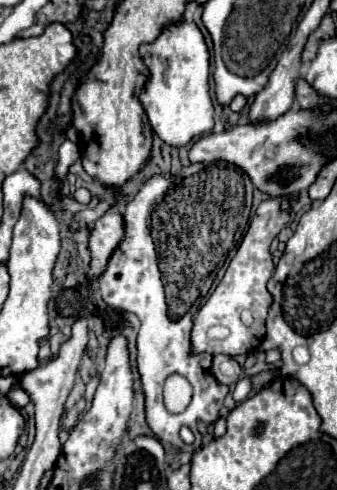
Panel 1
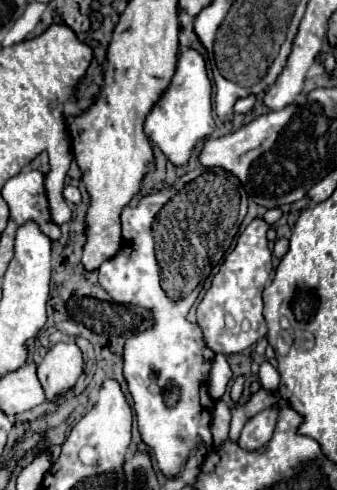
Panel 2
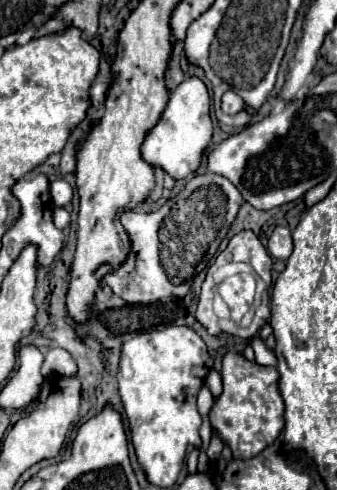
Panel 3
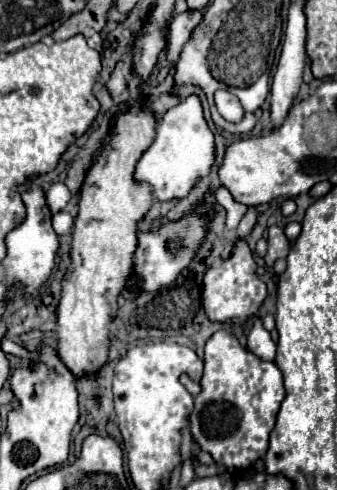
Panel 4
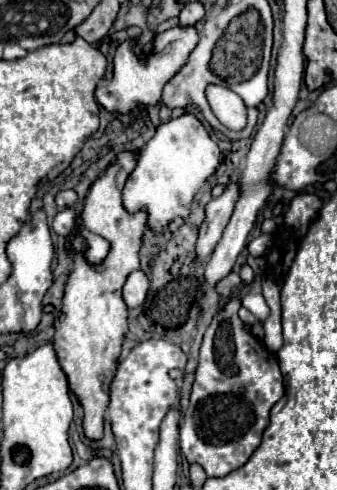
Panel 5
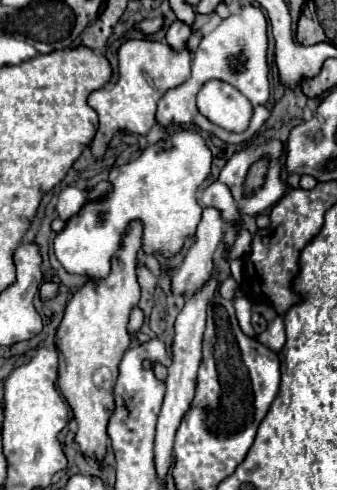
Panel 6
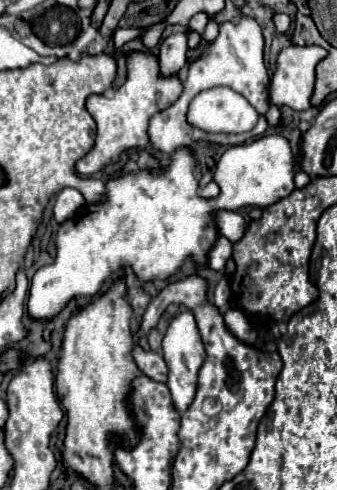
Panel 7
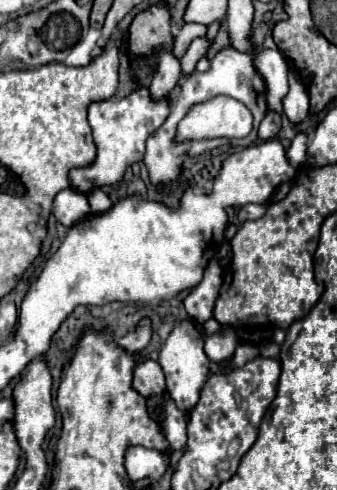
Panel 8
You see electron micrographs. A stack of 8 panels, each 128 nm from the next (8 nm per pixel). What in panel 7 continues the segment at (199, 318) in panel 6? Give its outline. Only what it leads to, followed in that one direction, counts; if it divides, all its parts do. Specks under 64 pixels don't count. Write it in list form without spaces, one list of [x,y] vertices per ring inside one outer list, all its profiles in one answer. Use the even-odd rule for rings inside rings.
[[[182,312],[170,322],[168,332],[162,340],[162,350],[164,350],[164,360],[168,364],[168,382],[166,384],[172,392],[174,408],[176,410],[186,410],[194,400],[198,370],[200,370],[200,366],[204,364],[204,358],[206,358],[206,350],[204,350],[204,344],[200,340],[198,326],[196,326],[196,320],[194,320],[192,312]]]

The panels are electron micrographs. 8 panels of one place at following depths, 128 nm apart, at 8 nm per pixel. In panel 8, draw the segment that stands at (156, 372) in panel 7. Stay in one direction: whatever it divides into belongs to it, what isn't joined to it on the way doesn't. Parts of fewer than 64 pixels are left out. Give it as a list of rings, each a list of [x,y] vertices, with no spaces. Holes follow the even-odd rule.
[[[144,360],[134,368],[132,388],[144,398],[164,394],[164,372],[158,362]]]

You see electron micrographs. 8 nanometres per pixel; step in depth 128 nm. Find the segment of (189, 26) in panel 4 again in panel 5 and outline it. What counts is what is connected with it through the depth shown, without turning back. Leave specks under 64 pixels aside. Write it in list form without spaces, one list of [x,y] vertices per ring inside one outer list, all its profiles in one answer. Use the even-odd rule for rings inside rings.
[[[170,28],[168,32],[156,34],[152,40],[152,54],[142,58],[134,52],[136,40],[126,40],[118,46],[114,56],[114,78],[106,88],[96,88],[96,102],[108,110],[110,114],[128,114],[140,106],[154,106],[160,102],[162,88],[168,80],[176,76],[176,72],[188,62],[190,52],[198,44],[198,32],[196,28]]]

